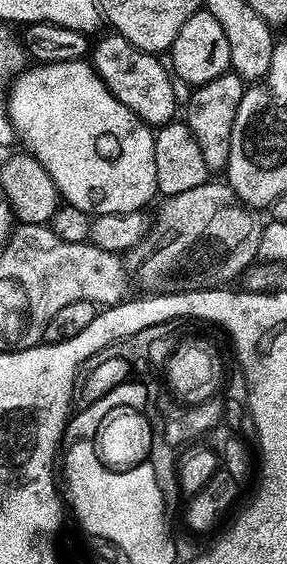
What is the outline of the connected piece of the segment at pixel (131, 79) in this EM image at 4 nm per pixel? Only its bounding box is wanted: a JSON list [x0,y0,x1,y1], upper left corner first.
[89,33,177,125]

